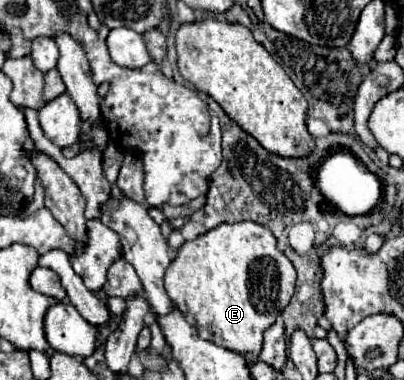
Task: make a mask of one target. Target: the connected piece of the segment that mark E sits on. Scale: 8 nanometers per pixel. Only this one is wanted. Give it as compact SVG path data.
M256 222L220 224L196 240L184 242L164 276L170 300L184 314L184 318L196 326L200 338L210 340L226 350L252 356L260 354L264 330L274 324L278 314L290 302L290 296L294 294L294 280L296 270L292 262L276 248L274 234Z

